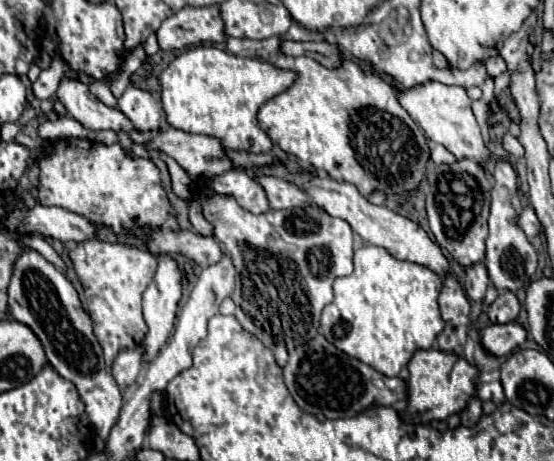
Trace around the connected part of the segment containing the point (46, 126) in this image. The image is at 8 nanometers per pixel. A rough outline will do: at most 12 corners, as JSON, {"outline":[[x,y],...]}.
{"outline":[[71,116],[43,120],[39,134],[45,138],[91,138]]}

